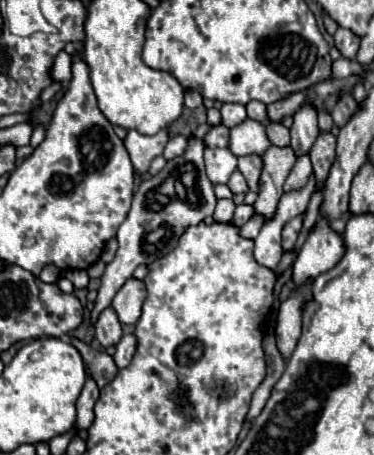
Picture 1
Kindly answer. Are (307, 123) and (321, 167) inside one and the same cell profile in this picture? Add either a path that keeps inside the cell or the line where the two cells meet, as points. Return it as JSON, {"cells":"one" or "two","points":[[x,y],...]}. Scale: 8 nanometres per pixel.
{"cells":"two","points":[[309,154],[309,151],[311,150],[311,147],[315,144],[315,141],[317,140],[317,137],[319,136],[320,132]]}

